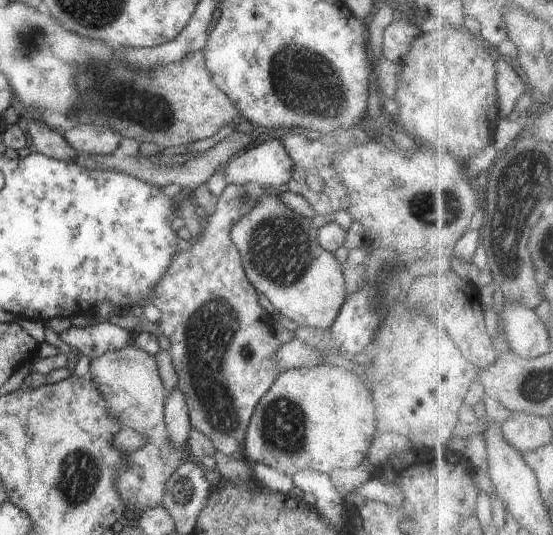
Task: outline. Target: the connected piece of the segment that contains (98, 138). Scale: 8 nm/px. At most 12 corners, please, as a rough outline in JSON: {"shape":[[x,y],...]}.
{"shape":[[80,121],[63,133],[78,152],[106,155],[122,138],[107,126]]}

